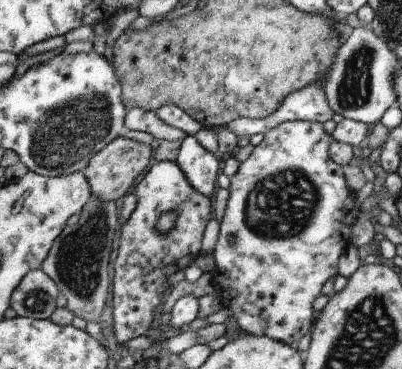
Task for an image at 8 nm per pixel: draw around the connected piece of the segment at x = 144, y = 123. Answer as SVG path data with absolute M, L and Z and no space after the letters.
M139 107L130 108L123 119L124 130L140 130L151 134L152 138L166 141L182 141L187 134L182 130L168 127L157 118L155 110L146 111Z

